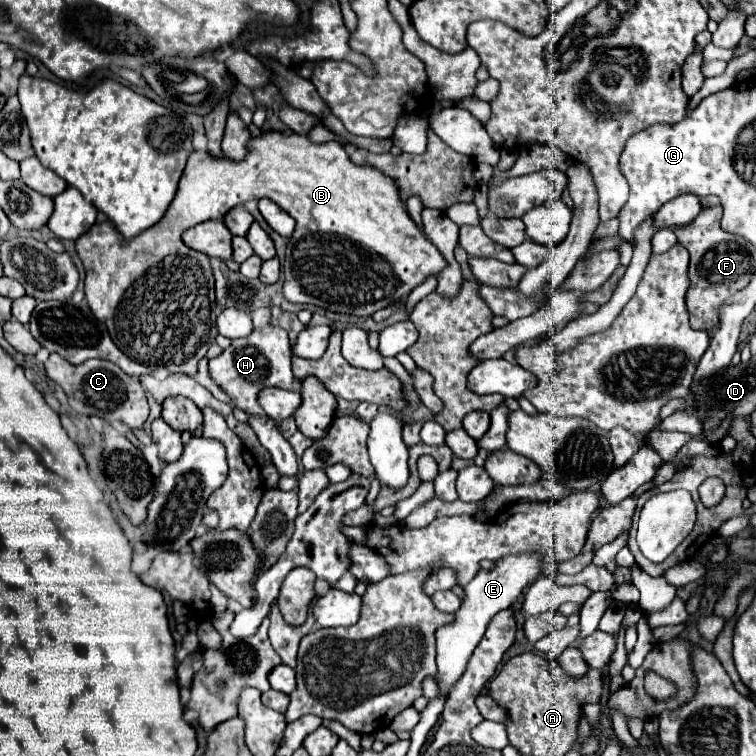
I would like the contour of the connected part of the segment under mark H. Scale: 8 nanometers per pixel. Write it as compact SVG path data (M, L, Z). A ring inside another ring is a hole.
M266 325L262 329L254 329L246 339L234 339L228 349L216 359L208 363L210 379L232 399L236 407L246 413L262 413L256 395L264 387L280 387L294 389L292 375L292 349L288 341L288 333L282 327Z

